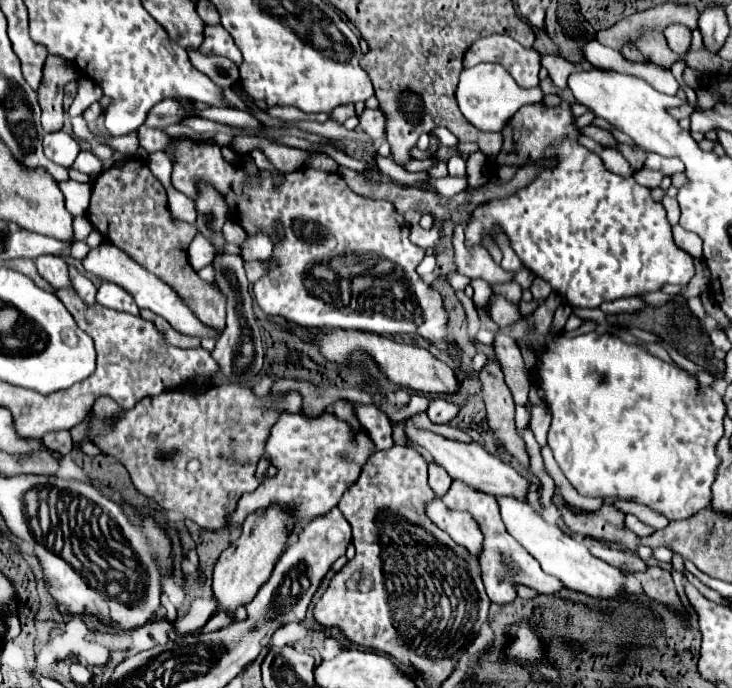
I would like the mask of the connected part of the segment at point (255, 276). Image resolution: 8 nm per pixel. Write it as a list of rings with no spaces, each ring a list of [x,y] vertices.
[[[259,261],[245,262],[244,267],[247,278],[251,284],[255,283],[267,272],[267,266],[261,264]]]

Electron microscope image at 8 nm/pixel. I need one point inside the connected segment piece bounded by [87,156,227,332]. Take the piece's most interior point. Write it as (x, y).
(128, 206)

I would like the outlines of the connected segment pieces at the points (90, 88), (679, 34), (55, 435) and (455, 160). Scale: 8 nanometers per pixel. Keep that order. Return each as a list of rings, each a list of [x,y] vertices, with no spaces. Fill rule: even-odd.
[[[81,76],[81,78],[79,78],[79,90],[77,90],[77,96],[75,96],[71,108],[67,110],[67,114],[69,114],[71,118],[81,116],[81,114],[85,112],[85,108],[87,108],[89,104],[93,104],[93,102],[99,102],[101,96],[103,96],[101,86],[99,86],[95,80]]]
[[[671,24],[665,28],[665,38],[669,42],[669,48],[677,54],[685,54],[687,48],[689,48],[689,42],[691,42],[691,30],[683,24]]]
[[[58,431],[46,434],[42,439],[43,444],[60,454],[65,455],[72,451],[74,445],[68,431]]]
[[[455,154],[455,156],[449,158],[447,168],[449,168],[449,174],[451,176],[463,178],[463,176],[467,176],[467,158],[463,154]]]

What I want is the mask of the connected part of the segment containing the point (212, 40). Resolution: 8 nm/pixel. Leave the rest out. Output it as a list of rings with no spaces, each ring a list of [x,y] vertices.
[[[205,26],[205,42],[201,44],[201,48],[211,54],[215,52],[219,56],[227,56],[237,66],[243,62],[239,50],[233,46],[231,36],[227,36],[227,32],[221,26]]]

